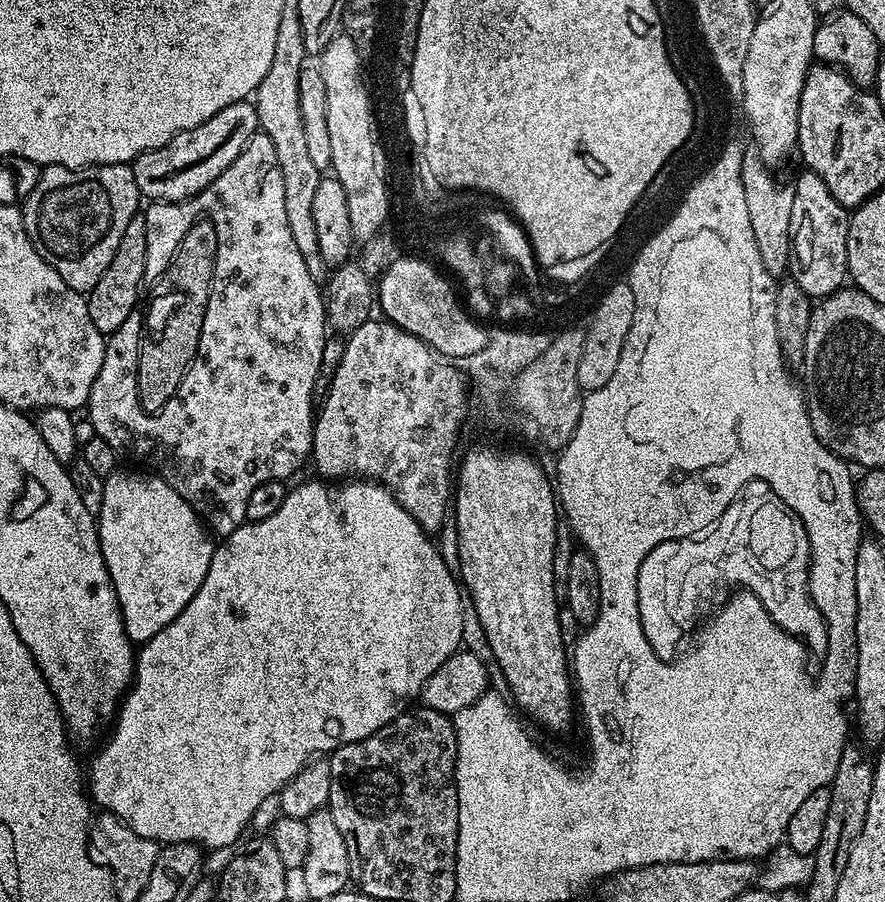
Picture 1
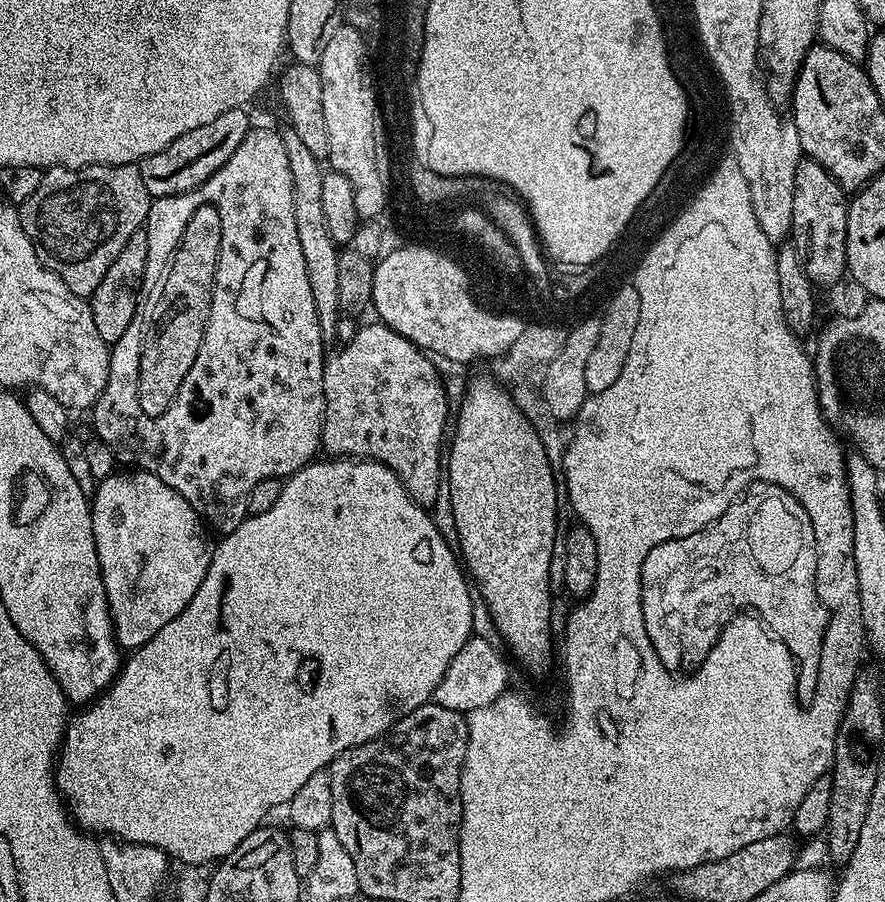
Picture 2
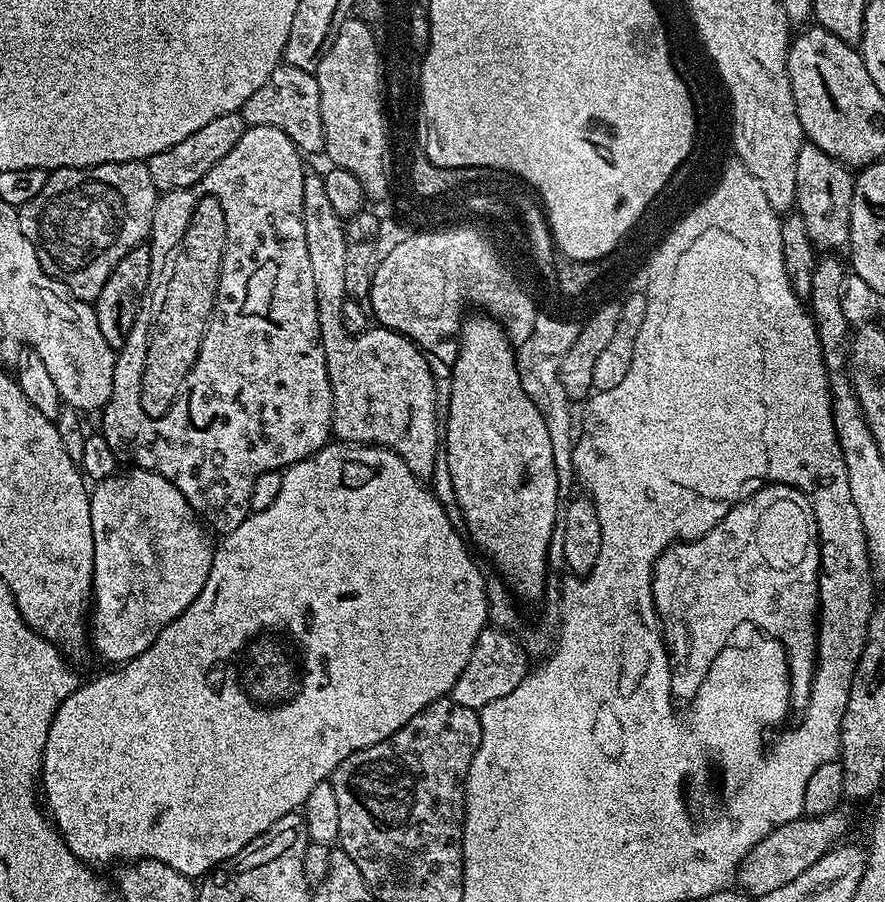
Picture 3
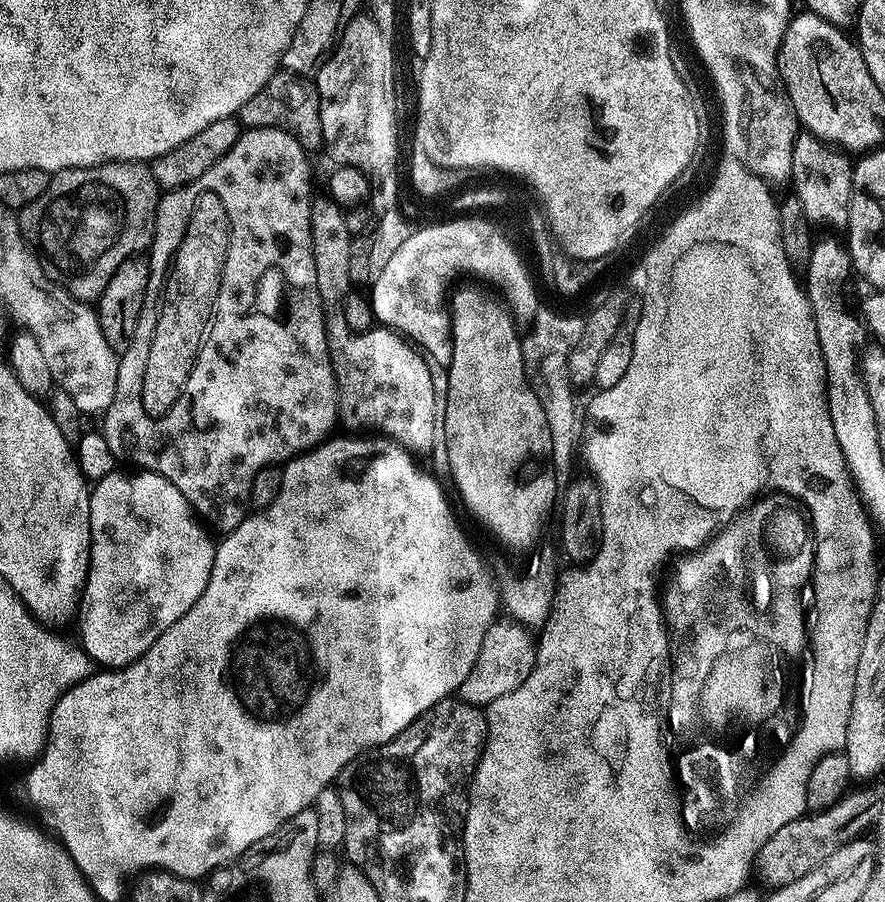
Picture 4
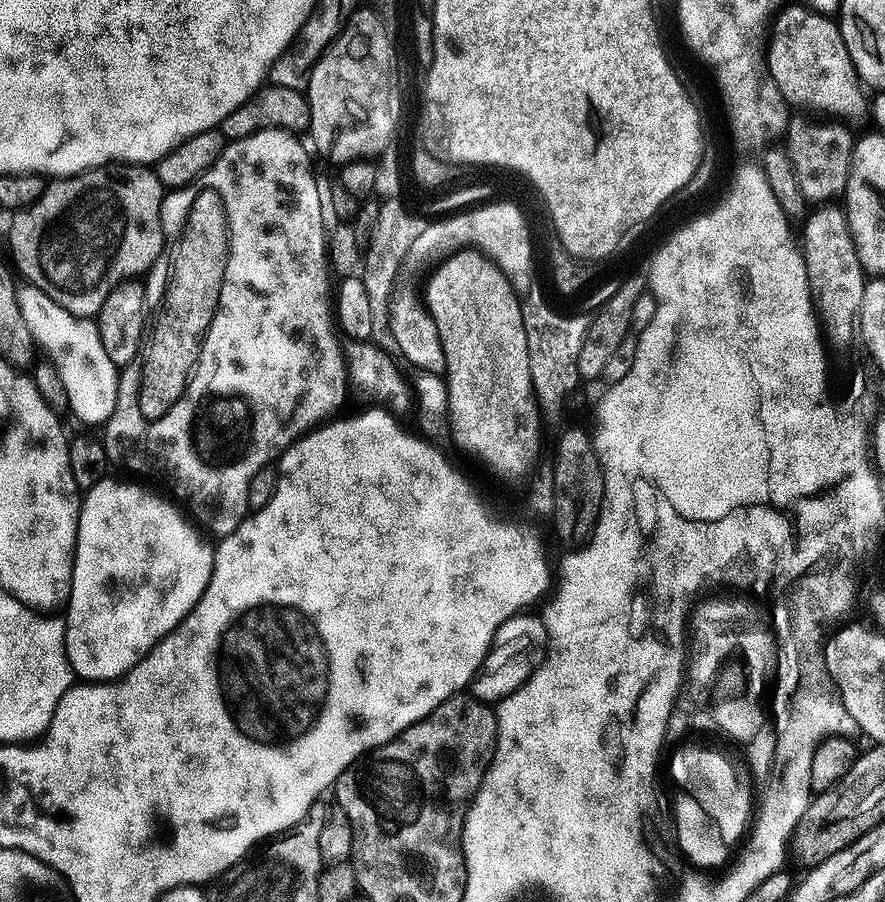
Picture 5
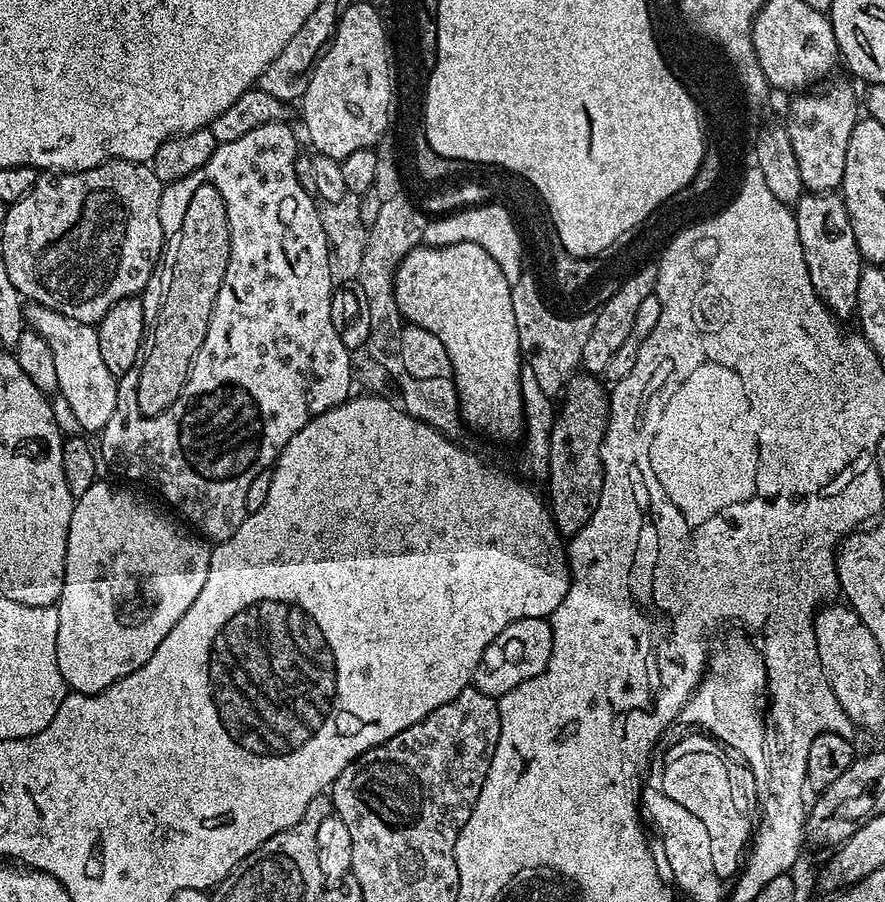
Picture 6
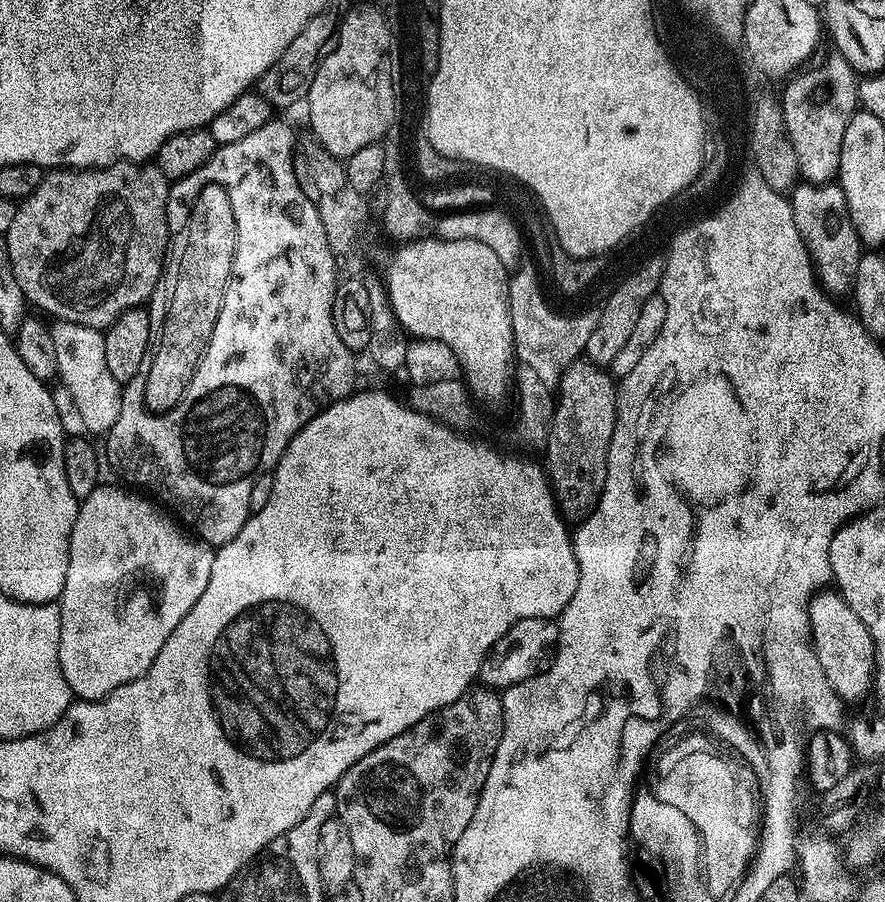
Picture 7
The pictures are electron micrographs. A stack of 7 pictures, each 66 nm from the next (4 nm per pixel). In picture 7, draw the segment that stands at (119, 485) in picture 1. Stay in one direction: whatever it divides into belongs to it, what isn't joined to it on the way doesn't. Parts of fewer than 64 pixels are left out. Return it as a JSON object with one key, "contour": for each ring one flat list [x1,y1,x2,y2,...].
{"contour":[[98,486,85,500,79,501,74,530,68,539,70,558,66,586,58,601,58,658,73,697,82,700,103,700,120,686,134,682,150,670,154,658,158,658,158,652,166,646,166,638,174,634,190,606,202,598,202,590,206,590,206,582,210,582,214,555,213,549,203,540,193,538,175,523,172,525,151,499,124,486,104,487]]}

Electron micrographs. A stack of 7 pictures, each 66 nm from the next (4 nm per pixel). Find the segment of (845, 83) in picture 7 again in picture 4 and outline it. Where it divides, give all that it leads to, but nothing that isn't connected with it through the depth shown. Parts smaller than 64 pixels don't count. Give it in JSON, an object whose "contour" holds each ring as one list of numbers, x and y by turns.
{"contour":[[804,130,797,135,792,159,792,190,813,225,829,224,832,228,847,229,853,163,849,153,819,140,813,132]]}

